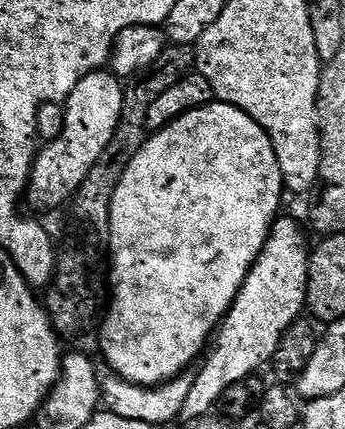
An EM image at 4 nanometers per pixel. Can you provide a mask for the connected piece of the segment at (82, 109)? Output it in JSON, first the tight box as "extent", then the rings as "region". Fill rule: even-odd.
{"extent":[25,69,124,210],"region":[[[106,69],[94,70],[87,74],[73,88],[68,96],[64,116],[64,128],[56,139],[48,141],[36,153],[31,164],[31,177],[25,191],[26,201],[31,201],[39,210],[51,210],[54,206],[70,203],[75,190],[89,176],[89,168],[105,152],[106,145],[117,130],[117,120],[121,120],[121,100],[124,83]]]}

